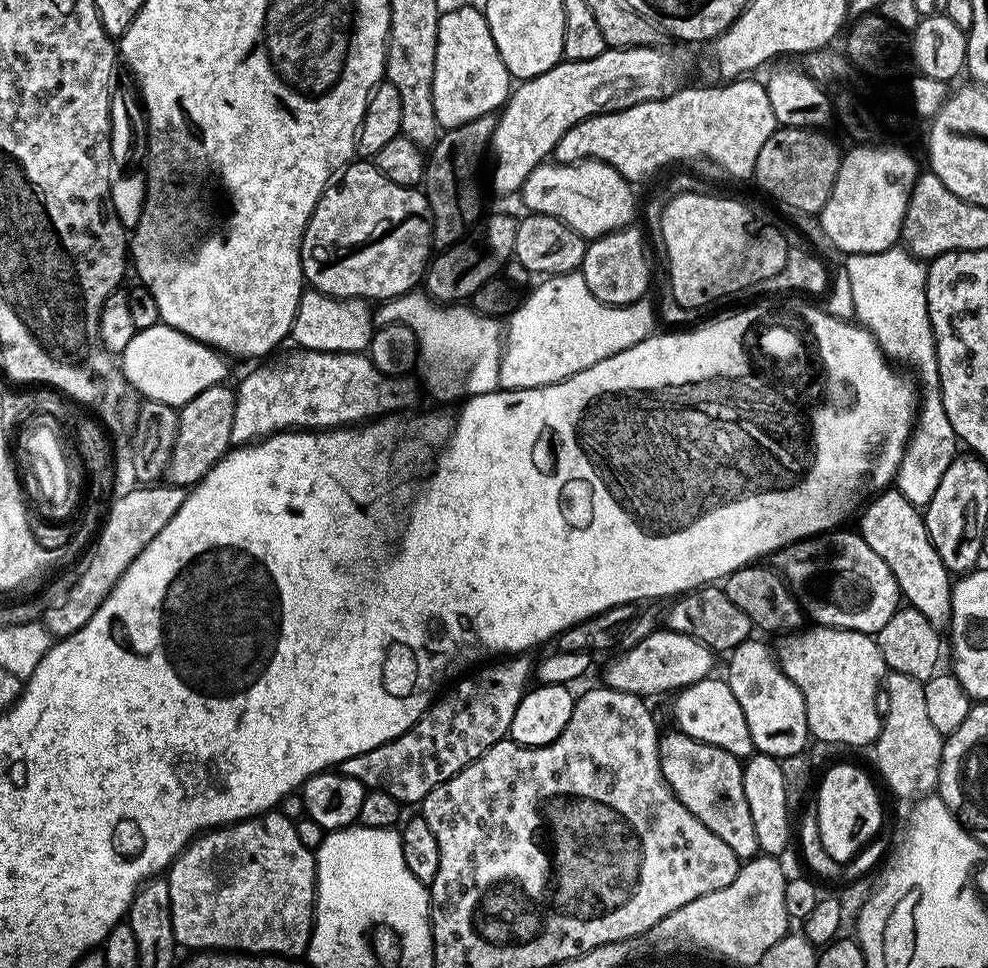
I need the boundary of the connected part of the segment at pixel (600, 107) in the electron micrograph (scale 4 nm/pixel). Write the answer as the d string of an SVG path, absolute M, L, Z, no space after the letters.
M605 47L598 58L590 58L586 62L564 60L556 64L546 74L538 74L529 80L519 81L508 94L504 107L496 116L494 134L490 141L490 156L496 165L492 168L492 188L496 192L519 193L520 188L530 178L530 174L539 164L545 163L555 153L558 138L570 130L578 122L602 112L617 112L642 102L654 102L662 98L670 98L689 87L692 75L696 72L696 56L691 47L664 48L609 48Z

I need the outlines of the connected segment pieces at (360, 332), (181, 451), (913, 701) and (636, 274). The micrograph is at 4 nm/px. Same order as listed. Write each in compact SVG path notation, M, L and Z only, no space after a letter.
M313 288L305 289L299 298L298 310L292 323L290 333L294 344L299 348L318 350L319 352L364 352L369 349L372 335L376 324L404 324L416 336L416 347L418 349L418 360L424 364L424 380L428 388L440 400L444 402L459 402L478 394L490 394L500 388L500 354L502 351L502 324L496 318L484 318L481 324L436 324L437 301L433 300L424 290L413 290L395 296L393 300L383 301L376 312L376 322L370 310L371 305L361 298L340 299L325 295Z
M227 383L210 386L210 390L202 390L198 398L190 398L190 402L179 409L176 417L176 441L166 473L167 483L185 490L191 489L233 447L230 429L234 423L236 394L228 387Z
M889 671L884 679L884 713L880 734L872 750L881 778L896 792L917 788L920 794L931 793L938 782L944 741L945 737L927 716L923 681Z
M636 226L620 228L605 236L597 236L584 250L582 274L590 294L603 304L632 304L649 295L648 283L652 272L648 269L648 252L644 249L644 236Z

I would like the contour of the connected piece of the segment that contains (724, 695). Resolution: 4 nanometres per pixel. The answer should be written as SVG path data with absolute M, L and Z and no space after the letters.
M709 678L697 684L691 684L689 688L680 689L671 697L672 716L676 719L675 727L682 734L698 742L706 742L735 756L747 758L754 752L750 726L746 726L742 706L738 706L738 698L734 698L734 690L730 690L727 679L716 679Z

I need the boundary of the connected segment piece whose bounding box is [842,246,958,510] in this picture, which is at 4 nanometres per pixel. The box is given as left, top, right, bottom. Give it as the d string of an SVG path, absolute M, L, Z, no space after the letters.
M903 246L887 248L878 254L845 255L842 267L850 278L853 310L860 327L868 329L889 361L905 360L913 364L920 375L922 403L912 435L908 437L908 445L904 447L904 457L896 471L894 488L902 494L902 498L906 498L906 502L922 510L930 498L934 498L934 490L938 490L938 482L942 482L942 474L946 474L946 466L950 466L952 461L952 447L958 444L954 426L950 426L950 418L946 418L940 397L936 339L926 302L928 269L925 261Z

